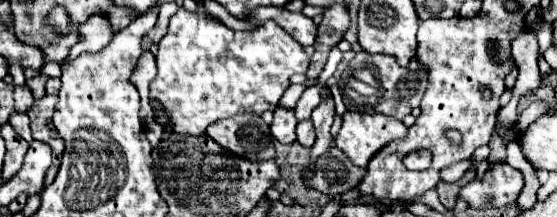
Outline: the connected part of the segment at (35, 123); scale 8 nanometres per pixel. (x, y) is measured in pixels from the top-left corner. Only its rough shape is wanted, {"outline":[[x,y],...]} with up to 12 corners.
{"outline":[[45,95],[27,113],[33,139],[47,143],[53,165],[45,185],[53,183],[61,165],[61,135],[51,129],[55,97]]}

